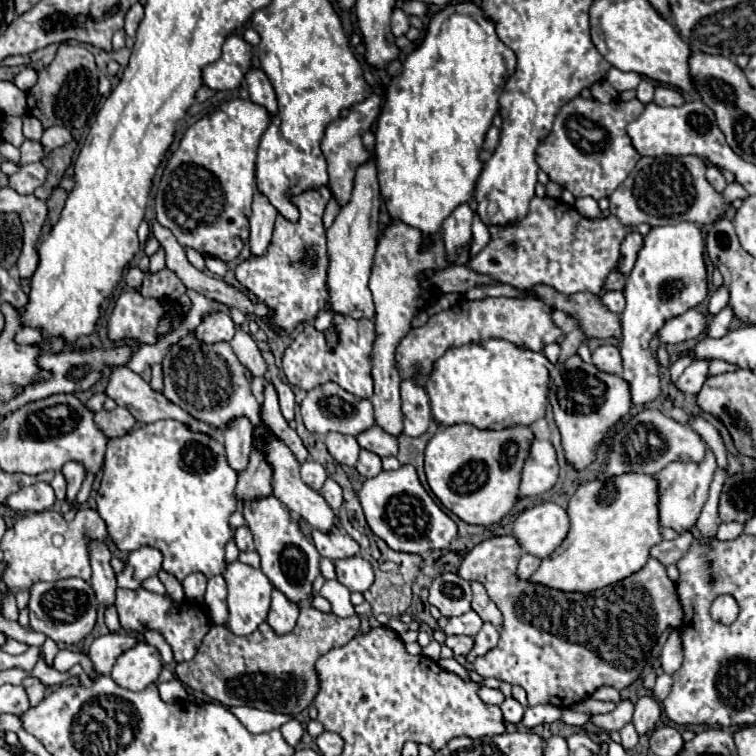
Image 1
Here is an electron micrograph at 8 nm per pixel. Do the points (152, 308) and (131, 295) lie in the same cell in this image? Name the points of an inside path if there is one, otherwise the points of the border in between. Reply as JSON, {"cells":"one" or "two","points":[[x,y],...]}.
{"cells":"one","points":[[133,307],[128,301]]}

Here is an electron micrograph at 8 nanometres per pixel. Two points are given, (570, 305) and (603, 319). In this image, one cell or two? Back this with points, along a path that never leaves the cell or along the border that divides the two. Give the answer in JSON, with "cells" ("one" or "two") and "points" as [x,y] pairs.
{"cells":"one","points":[[599,320]]}

